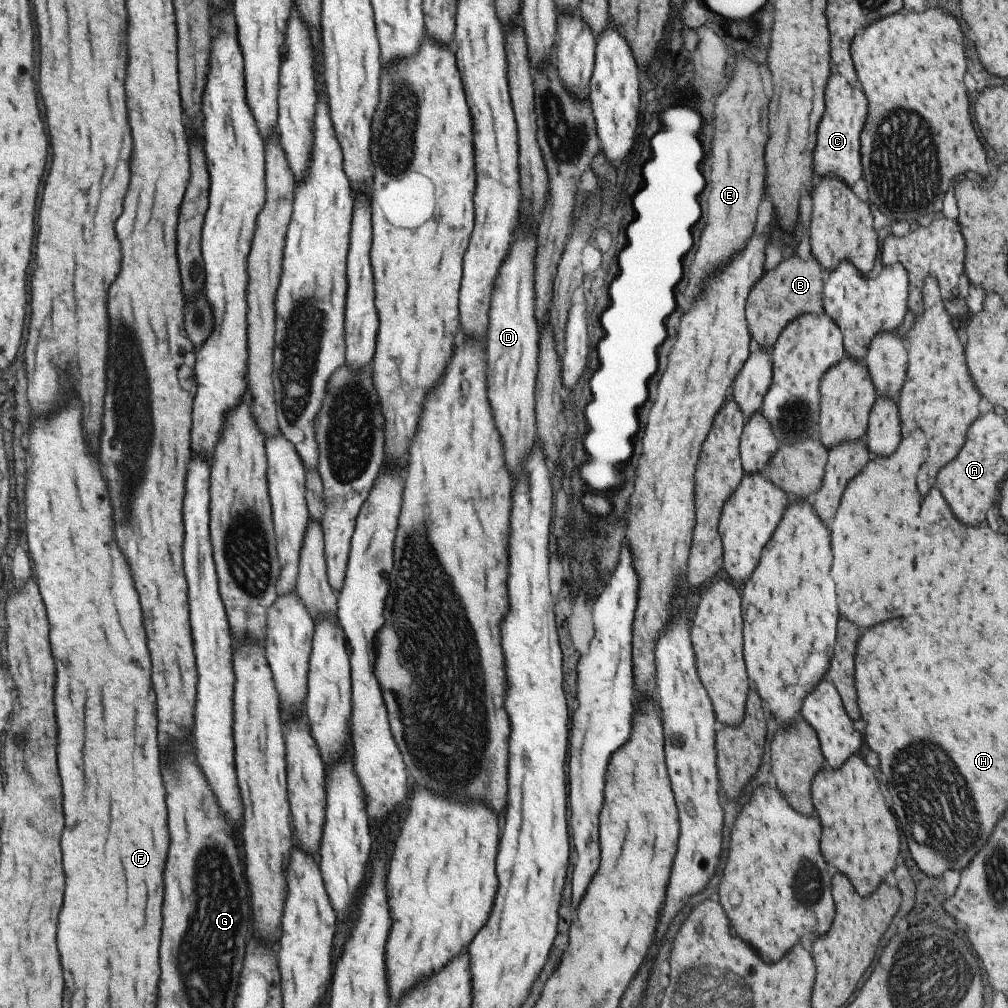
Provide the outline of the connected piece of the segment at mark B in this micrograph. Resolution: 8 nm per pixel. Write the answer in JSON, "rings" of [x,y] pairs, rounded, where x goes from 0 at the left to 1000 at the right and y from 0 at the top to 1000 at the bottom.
{"rings":[[[804,253],[802,258],[795,258],[792,254],[781,255],[765,269],[761,270],[743,290],[741,304],[739,304],[739,315],[743,333],[747,339],[751,339],[754,346],[763,350],[764,345],[777,327],[777,324],[787,316],[795,313],[814,313],[815,284],[818,279],[818,271],[813,262]]]}

